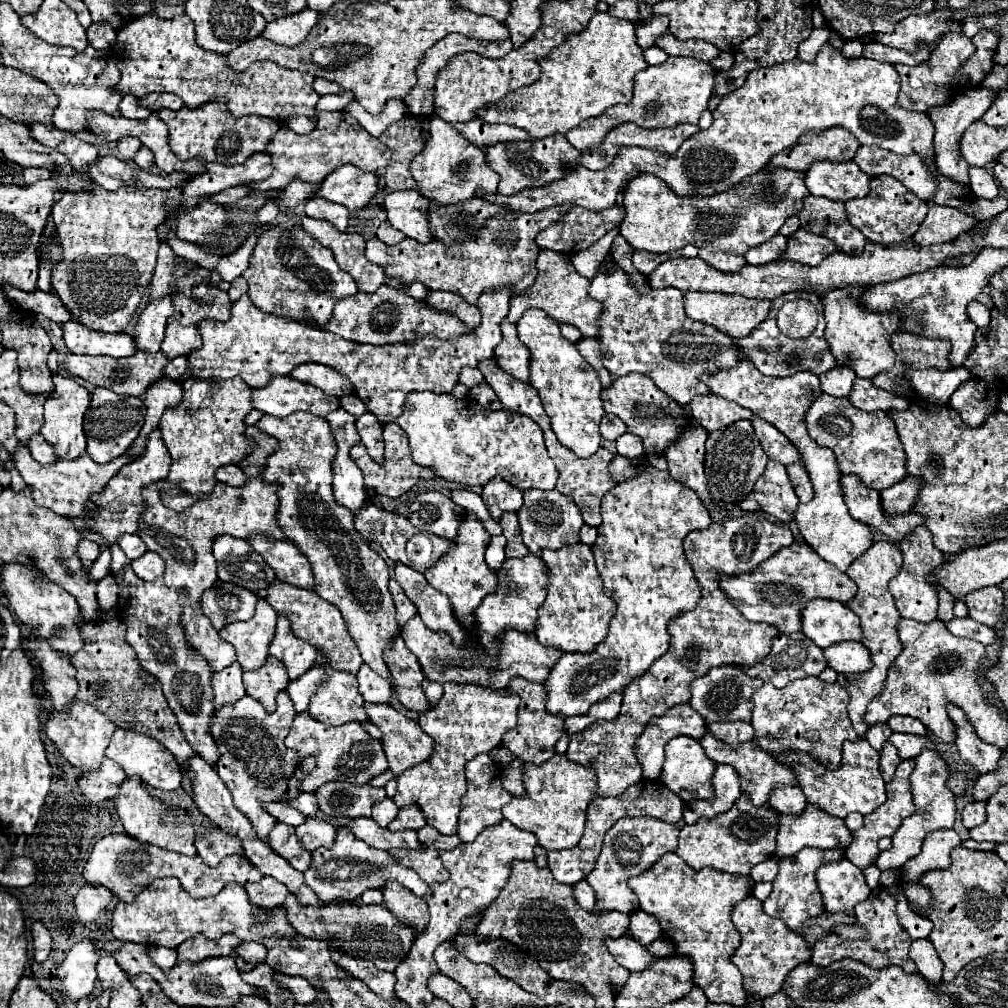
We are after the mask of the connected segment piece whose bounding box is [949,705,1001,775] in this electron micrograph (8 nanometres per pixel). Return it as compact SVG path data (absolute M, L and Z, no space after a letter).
M949 705L949 717L957 729L955 745L959 749L961 759L969 761L971 767L981 775L991 773L997 767L997 761L1001 757L1001 749L981 741L975 733L973 725L965 717L965 713L961 709L957 709L957 705Z

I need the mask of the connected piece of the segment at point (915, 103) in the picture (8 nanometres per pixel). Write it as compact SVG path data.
M945 33L933 53L931 53L931 59L921 63L921 65L915 65L915 67L909 67L909 65L895 65L897 73L899 73L899 79L901 79L901 91L899 91L899 105L903 109L909 109L909 111L929 111L931 107L937 107L937 105L947 105L953 101L953 97L957 95L957 83L955 83L955 73L959 71L959 67L973 55L975 47L971 43L969 37L965 37L963 33Z

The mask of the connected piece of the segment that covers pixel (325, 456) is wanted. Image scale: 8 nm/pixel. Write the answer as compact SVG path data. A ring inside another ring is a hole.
M291 413L287 417L269 417L263 415L257 425L259 431L271 435L277 439L279 447L267 457L265 471L261 479L265 483L277 483L277 497L279 497L279 513L277 513L277 525L281 525L285 537L289 541L295 541L297 549L305 553L305 557L311 563L313 577L315 577L315 593L323 597L325 601L333 603L347 623L349 635L357 643L357 649L363 657L363 661L379 673L383 679L389 681L389 669L383 661L383 649L393 643L393 637L399 633L399 625L395 623L395 605L393 597L387 589L389 583L389 569L387 563L369 547L369 543L353 529L353 513L349 509L335 503L333 497L333 485L331 485L331 461L337 453L337 447L333 443L333 433L327 421L317 415L309 413Z

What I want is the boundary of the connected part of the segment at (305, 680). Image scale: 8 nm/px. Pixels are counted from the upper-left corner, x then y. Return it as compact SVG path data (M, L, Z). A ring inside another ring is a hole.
M315 665L303 677L299 677L297 681L291 681L287 685L287 691L289 691L289 697L295 705L295 711L307 711L309 709L309 699L315 693L315 689L321 685L323 677L325 677L325 669Z

